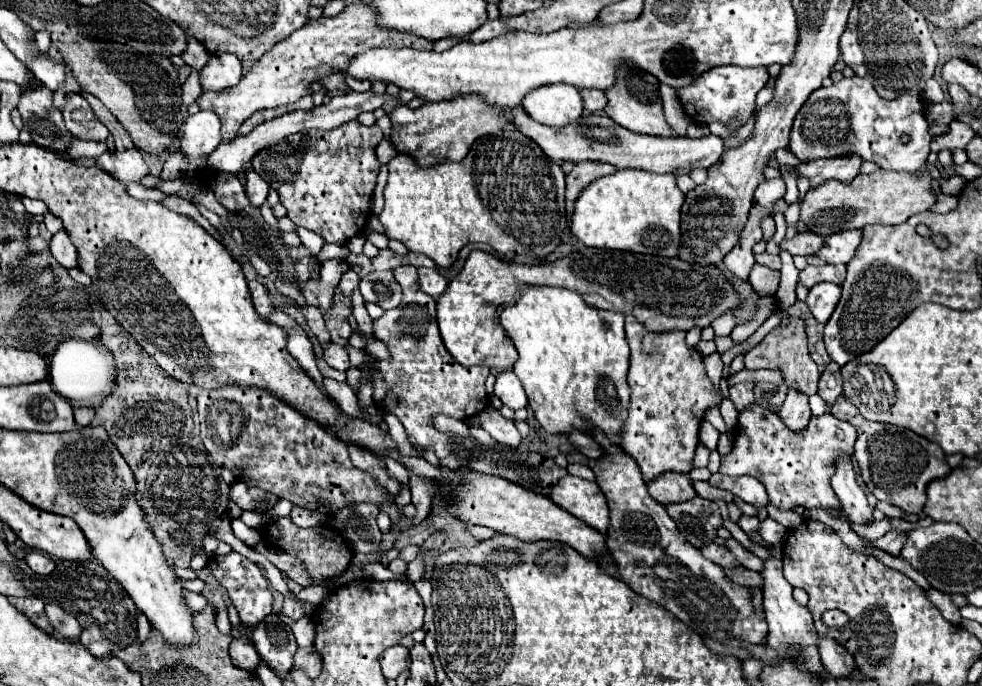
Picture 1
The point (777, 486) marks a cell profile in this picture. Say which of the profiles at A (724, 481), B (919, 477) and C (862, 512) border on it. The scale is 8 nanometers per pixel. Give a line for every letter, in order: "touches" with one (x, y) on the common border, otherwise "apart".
A: touches (750, 476)
B: touches (849, 423)
C: touches (832, 475)

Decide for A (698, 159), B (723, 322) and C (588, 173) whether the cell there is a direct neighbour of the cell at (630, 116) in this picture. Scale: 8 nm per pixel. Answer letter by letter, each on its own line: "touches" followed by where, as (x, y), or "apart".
A: touches (636, 132)
B: apart
C: apart

